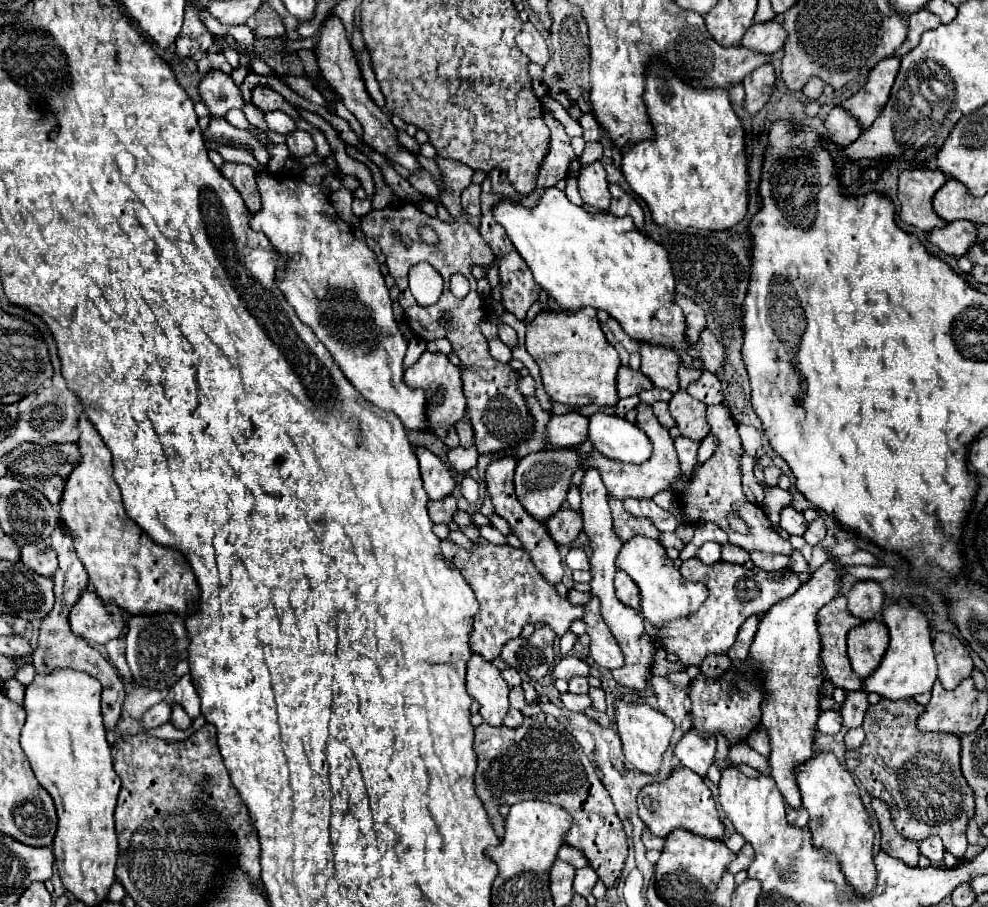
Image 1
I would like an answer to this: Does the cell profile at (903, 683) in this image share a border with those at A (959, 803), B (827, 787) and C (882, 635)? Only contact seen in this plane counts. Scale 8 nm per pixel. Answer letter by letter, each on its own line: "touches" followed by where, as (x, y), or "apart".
A: touches (895, 700)
B: apart
C: touches (886, 648)

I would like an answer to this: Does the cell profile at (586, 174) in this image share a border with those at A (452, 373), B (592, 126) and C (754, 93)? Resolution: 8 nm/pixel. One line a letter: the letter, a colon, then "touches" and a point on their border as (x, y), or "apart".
A: apart
B: apart
C: apart

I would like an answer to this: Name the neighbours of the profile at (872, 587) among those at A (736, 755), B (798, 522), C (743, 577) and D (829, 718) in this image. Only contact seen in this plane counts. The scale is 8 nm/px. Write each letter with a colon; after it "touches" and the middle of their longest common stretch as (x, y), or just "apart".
A: apart
B: apart
C: apart
D: apart

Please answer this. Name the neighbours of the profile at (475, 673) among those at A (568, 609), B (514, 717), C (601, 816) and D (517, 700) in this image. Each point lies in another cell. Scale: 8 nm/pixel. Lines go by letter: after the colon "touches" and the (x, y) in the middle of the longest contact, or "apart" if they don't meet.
A: touches (482, 656)
B: touches (504, 715)
C: touches (492, 725)
D: touches (507, 697)

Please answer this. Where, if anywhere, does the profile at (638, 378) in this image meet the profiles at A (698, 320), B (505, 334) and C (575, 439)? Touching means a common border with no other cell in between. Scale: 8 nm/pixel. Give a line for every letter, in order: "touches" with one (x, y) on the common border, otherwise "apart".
A: apart
B: apart
C: apart

